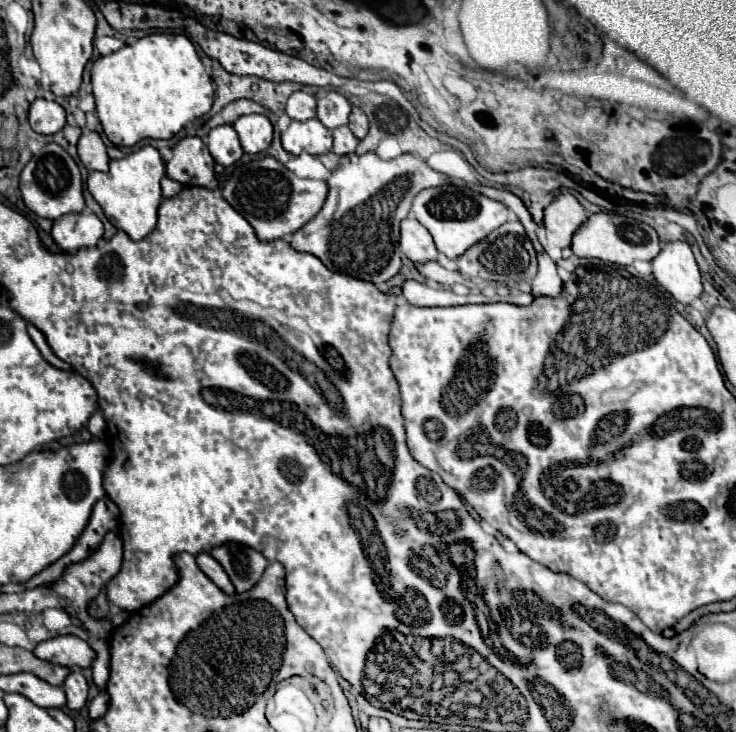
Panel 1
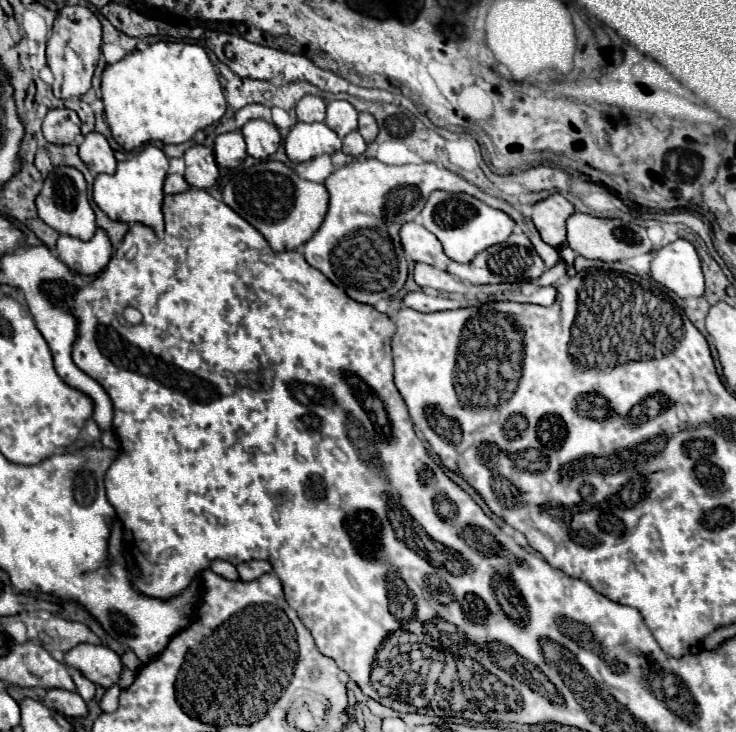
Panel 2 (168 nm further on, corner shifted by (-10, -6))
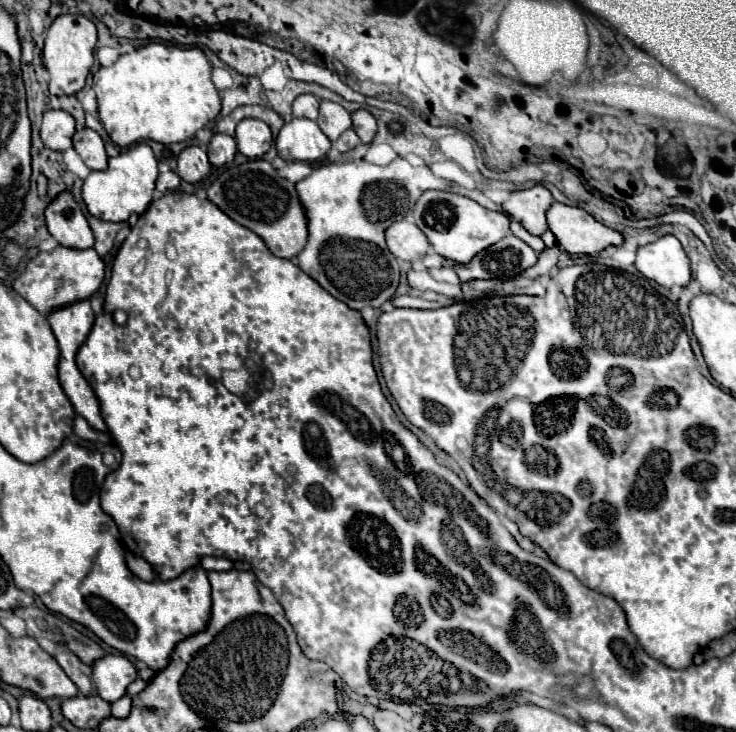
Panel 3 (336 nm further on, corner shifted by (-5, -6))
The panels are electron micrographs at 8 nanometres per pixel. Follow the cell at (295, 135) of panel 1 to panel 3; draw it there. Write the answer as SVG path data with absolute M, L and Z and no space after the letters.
M293 118L281 128L275 146L277 146L277 154L285 162L293 162L293 160L317 162L327 154L331 142L321 132L317 122L307 118Z

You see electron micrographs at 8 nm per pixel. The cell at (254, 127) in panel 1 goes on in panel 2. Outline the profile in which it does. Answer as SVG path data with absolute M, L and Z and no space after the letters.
M250 120L246 122L246 152L256 160L266 160L276 152L280 144L280 132L272 122Z

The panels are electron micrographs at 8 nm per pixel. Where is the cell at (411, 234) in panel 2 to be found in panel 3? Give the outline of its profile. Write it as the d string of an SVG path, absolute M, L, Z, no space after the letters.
M411 220L393 222L387 228L385 236L387 236L387 246L389 246L391 254L399 260L419 262L423 256L427 256L431 252L431 244L429 244L427 236Z

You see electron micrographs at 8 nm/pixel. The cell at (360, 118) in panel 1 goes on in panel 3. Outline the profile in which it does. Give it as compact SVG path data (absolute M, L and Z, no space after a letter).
M357 110L351 114L353 118L353 130L357 132L357 136L361 138L363 144L369 144L377 132L377 124L375 118L367 112L367 110Z

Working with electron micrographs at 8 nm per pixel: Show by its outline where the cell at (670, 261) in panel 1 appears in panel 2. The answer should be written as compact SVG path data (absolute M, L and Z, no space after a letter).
M676 240L660 250L654 250L650 276L680 298L700 298L704 294L700 258L688 240Z

